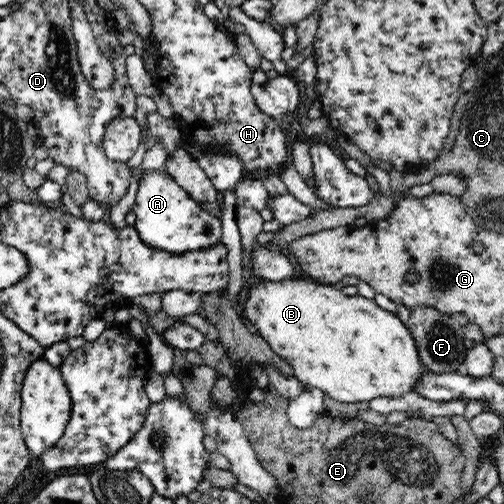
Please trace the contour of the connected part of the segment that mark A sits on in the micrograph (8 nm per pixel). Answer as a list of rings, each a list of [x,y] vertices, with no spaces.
[[[146,170],[138,182],[135,199],[133,211],[136,215],[136,224],[134,228],[144,243],[172,253],[205,249],[221,243],[221,220],[204,211],[197,200],[193,200],[168,173]]]

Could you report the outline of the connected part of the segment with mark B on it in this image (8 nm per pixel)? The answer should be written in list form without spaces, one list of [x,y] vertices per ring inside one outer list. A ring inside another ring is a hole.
[[[304,276],[282,281],[261,280],[258,286],[244,291],[238,308],[243,320],[262,336],[277,355],[292,365],[295,377],[308,387],[320,389],[328,396],[348,403],[369,402],[372,398],[386,396],[400,398],[412,393],[422,374],[429,372],[418,355],[416,341],[408,327],[396,313],[376,305],[374,299],[360,295],[346,296],[334,287],[314,283]]]

